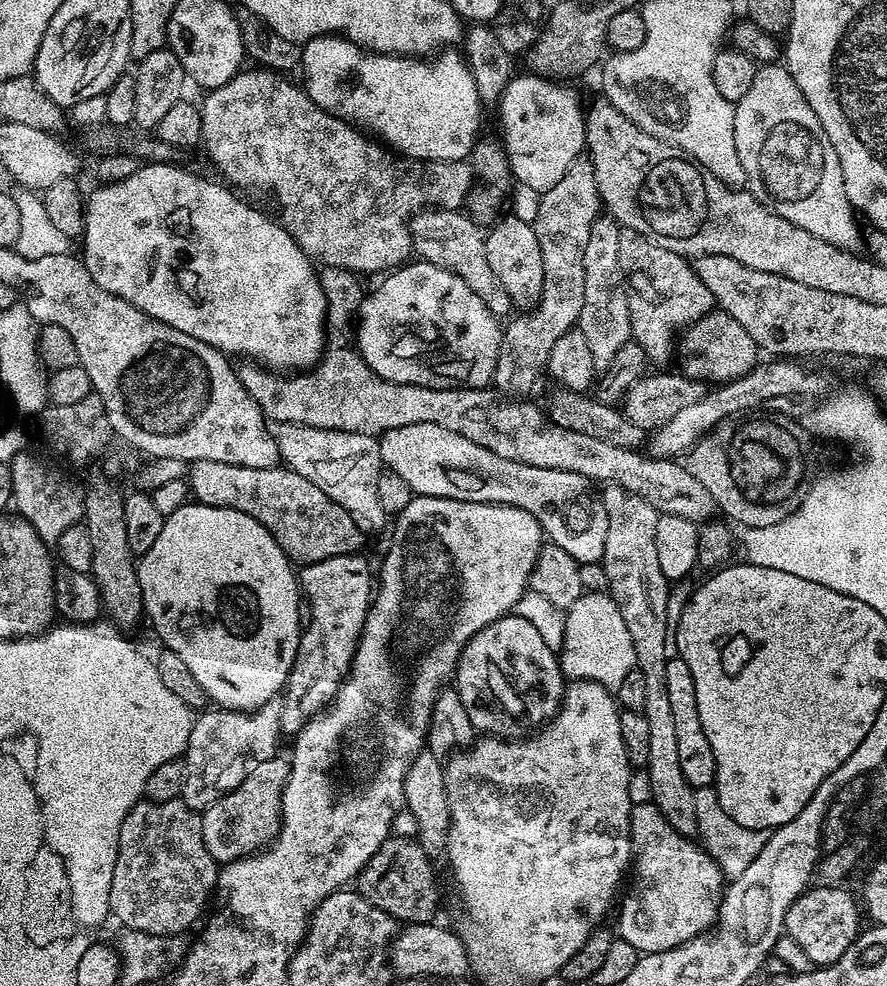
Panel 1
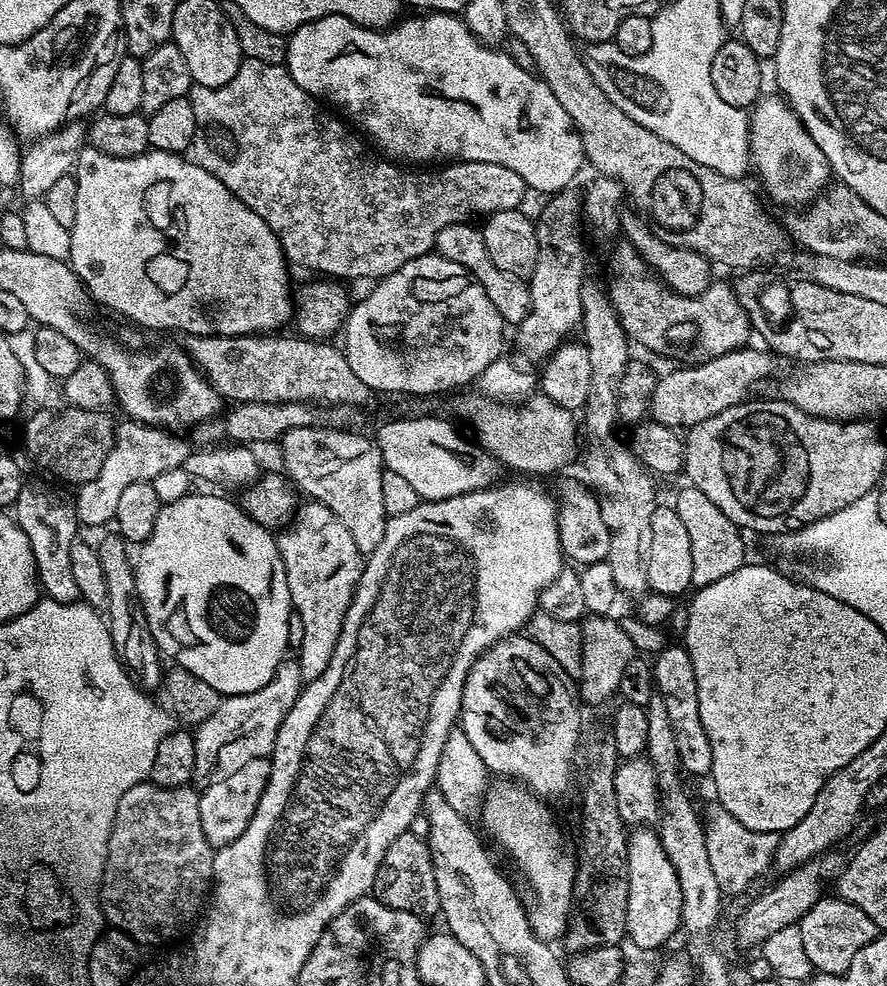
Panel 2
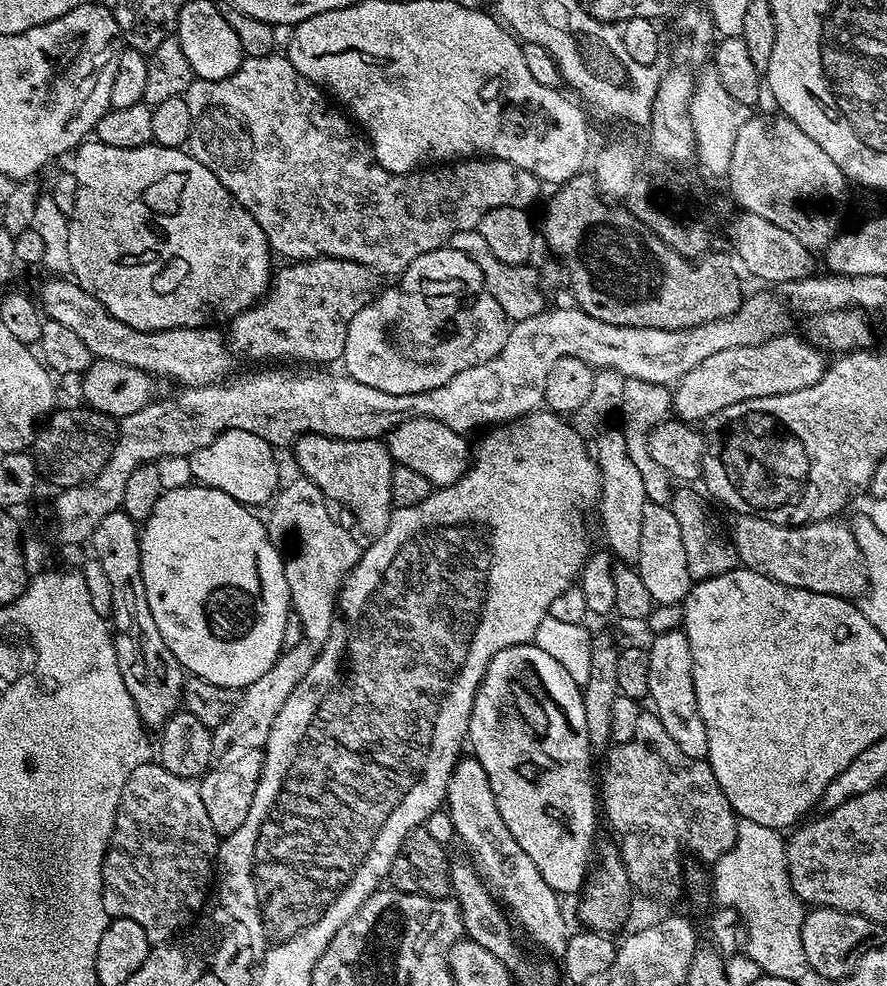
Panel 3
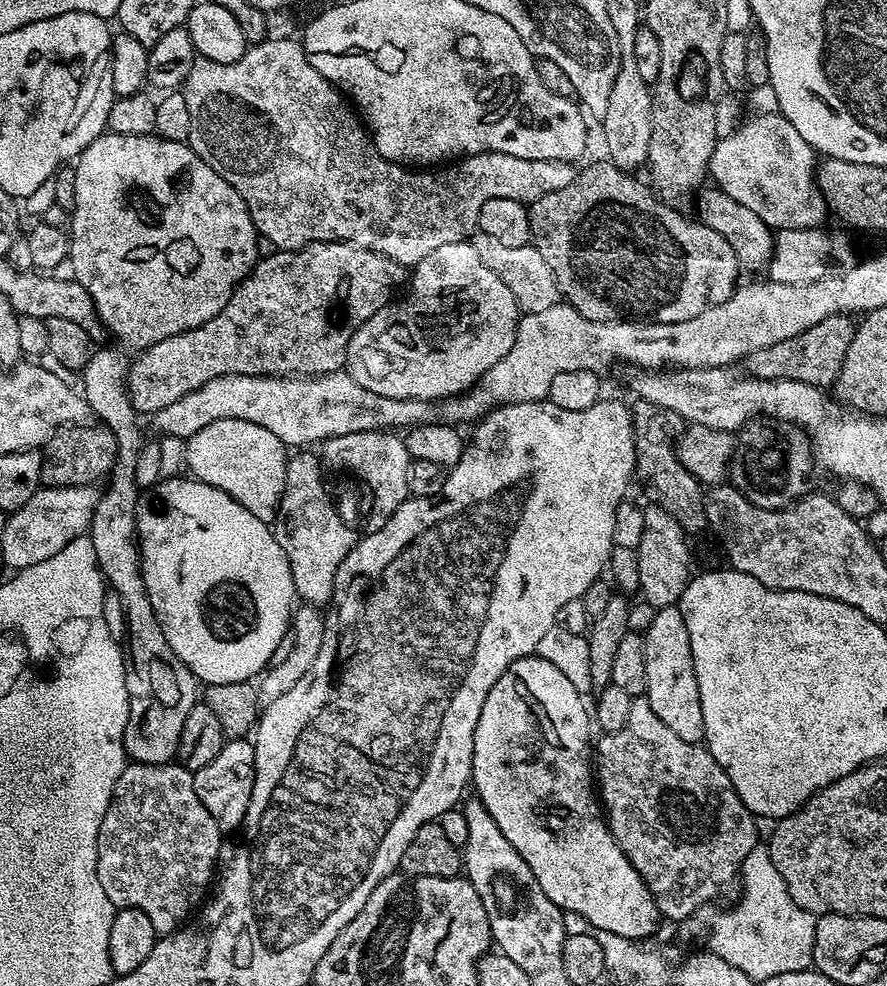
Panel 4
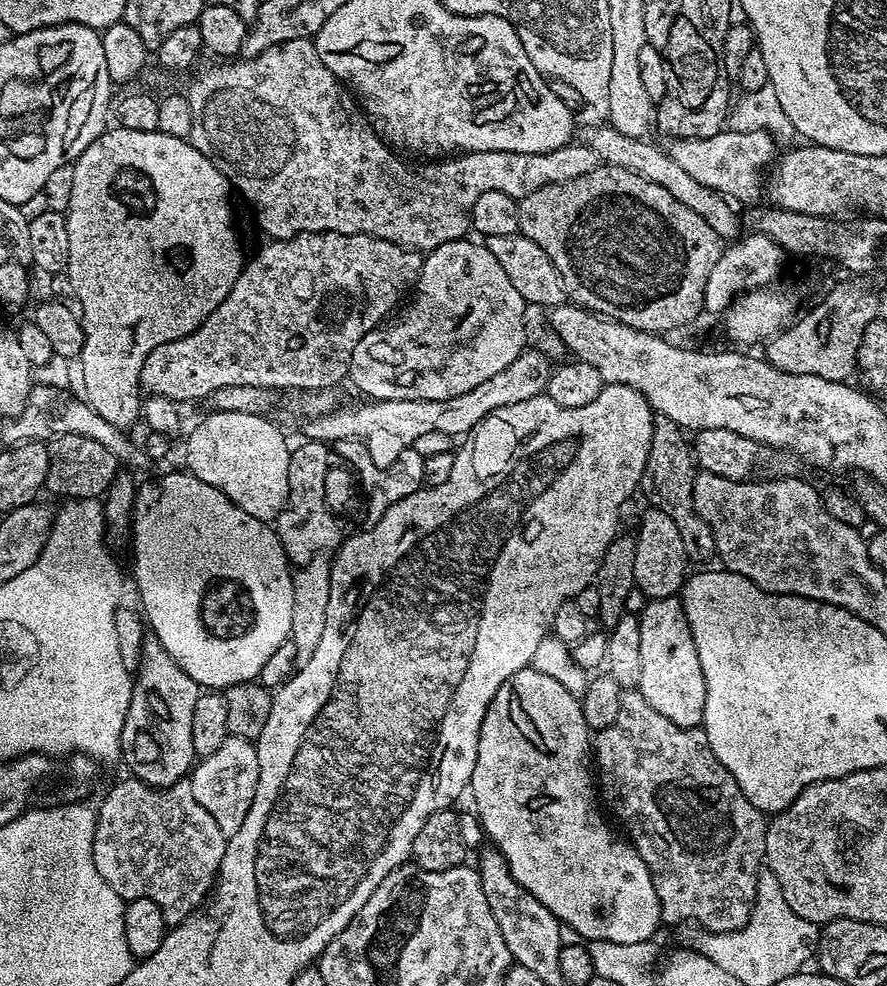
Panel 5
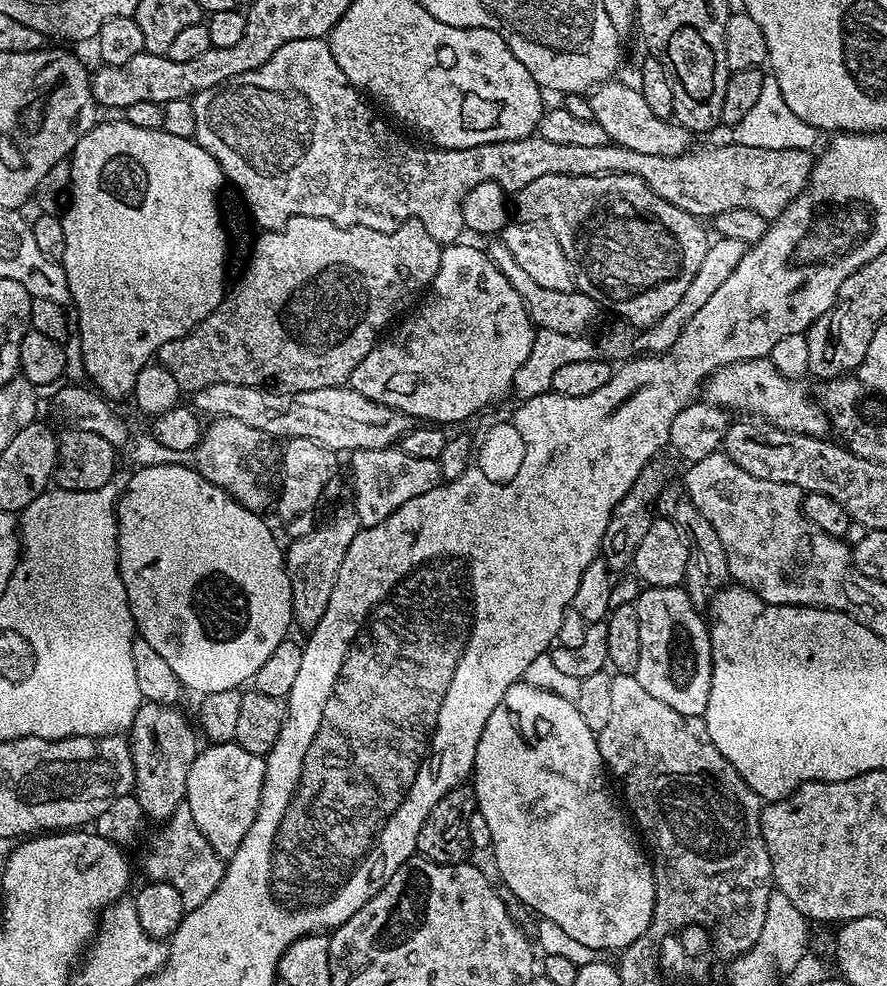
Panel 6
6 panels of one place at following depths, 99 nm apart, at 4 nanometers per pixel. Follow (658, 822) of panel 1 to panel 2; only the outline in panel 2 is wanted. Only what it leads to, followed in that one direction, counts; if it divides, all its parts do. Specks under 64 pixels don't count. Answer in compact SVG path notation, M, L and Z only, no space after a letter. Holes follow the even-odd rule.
M636 826L629 831L628 881L630 882L630 902L626 910L627 939L633 940L640 948L660 948L676 931L678 933L681 931L684 902L678 874L660 841L660 833L655 827Z

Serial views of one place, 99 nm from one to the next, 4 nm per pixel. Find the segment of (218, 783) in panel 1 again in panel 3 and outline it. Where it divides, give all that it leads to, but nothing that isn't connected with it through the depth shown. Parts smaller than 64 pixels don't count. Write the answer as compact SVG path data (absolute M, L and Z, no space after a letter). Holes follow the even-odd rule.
M303 642L295 646L294 649L281 651L280 657L258 678L253 684L243 689L239 697L236 709L218 726L212 733L212 758L217 765L238 762L238 758L243 758L251 752L259 752L267 744L270 738L270 730L274 726L274 720L286 706L286 700L290 694L296 692L296 687L306 678L314 659L313 645Z

